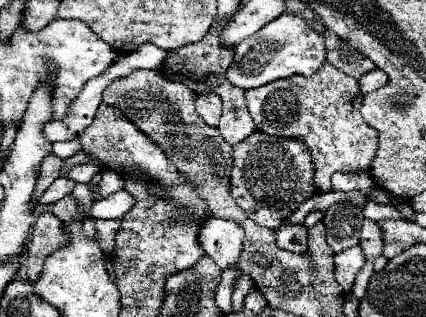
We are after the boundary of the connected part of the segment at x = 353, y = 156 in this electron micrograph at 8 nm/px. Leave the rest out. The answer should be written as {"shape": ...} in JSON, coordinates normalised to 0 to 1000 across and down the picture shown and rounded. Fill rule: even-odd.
{"shape":[[[763,196],[735,240],[683,240],[674,252],[646,252],[636,265],[622,265],[613,278],[575,284],[580,341],[599,379],[599,404],[631,429],[664,429],[707,442],[739,517],[739,555],[735,580],[744,606],[777,606],[777,549],[782,543],[852,543],[866,530],[880,473],[885,473],[885,416],[847,372],[847,284],[838,284],[838,252],[805,233],[772,196]]]}

